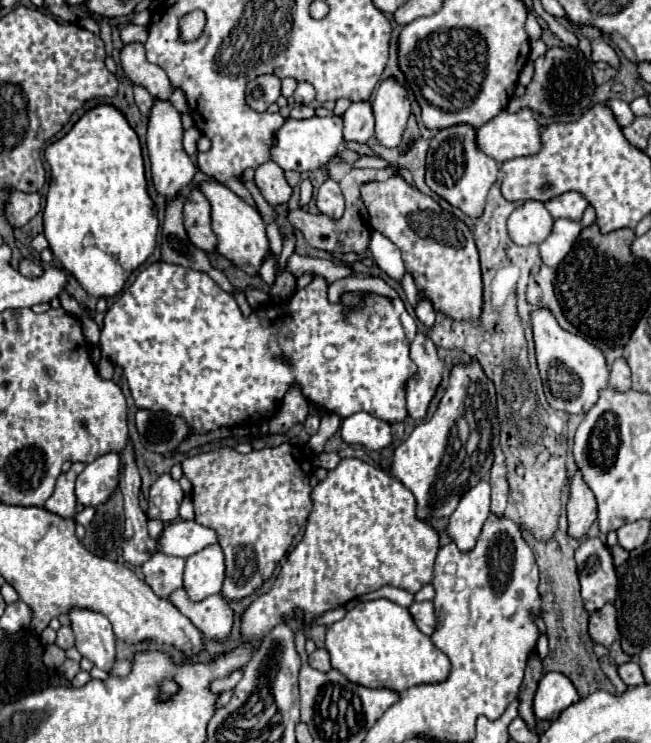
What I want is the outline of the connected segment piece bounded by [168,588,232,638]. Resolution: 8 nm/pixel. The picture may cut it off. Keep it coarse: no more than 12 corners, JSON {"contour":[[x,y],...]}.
{"contour":[[184,588],[168,600],[208,638],[230,634],[232,610],[216,594],[192,602]]}

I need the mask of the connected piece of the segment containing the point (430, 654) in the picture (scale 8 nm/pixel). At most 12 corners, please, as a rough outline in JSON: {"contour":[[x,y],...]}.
{"contour":[[386,598],[328,628],[332,668],[404,692],[448,676],[448,656]]}

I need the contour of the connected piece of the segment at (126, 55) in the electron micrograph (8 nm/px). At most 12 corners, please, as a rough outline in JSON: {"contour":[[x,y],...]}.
{"contour":[[126,44],[122,68],[152,96],[170,96],[166,72],[146,60],[144,44]]}

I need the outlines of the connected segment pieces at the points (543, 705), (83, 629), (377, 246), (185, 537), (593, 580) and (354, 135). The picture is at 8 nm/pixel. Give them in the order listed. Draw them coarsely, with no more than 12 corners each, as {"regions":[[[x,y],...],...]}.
{"regions":[[[548,672],[534,696],[534,714],[556,720],[578,702],[572,682]],[[88,608],[68,612],[78,652],[102,670],[114,662],[110,620]],[[372,230],[368,250],[380,270],[396,280],[404,264],[400,250]],[[194,520],[164,524],[158,552],[188,558],[216,532]],[[586,538],[576,550],[582,600],[592,614],[616,602],[608,546]],[[354,102],[344,112],[344,140],[374,136],[372,104]]]}

